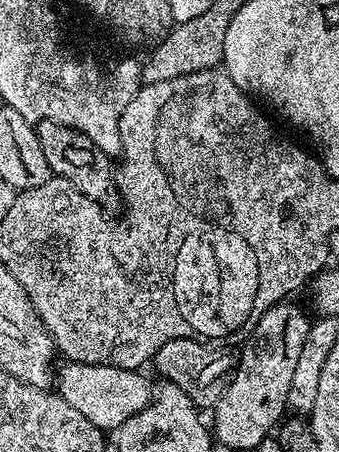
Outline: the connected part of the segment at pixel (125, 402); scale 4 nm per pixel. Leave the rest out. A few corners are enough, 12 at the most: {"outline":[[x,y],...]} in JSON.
{"outline":[[64,363],[55,390],[115,432],[155,397],[144,373]]}

